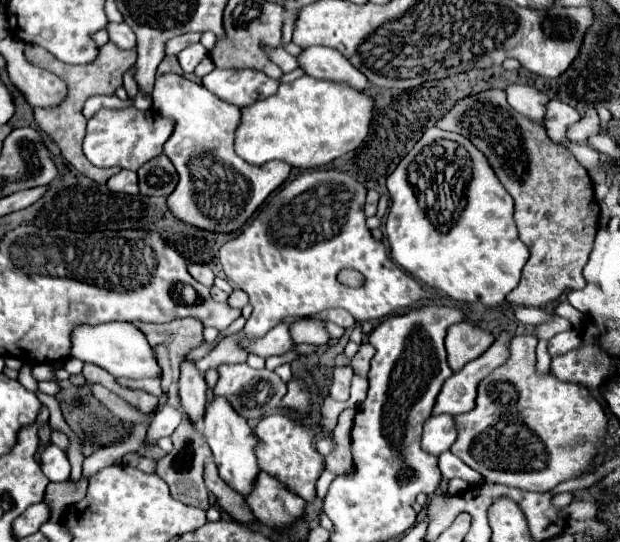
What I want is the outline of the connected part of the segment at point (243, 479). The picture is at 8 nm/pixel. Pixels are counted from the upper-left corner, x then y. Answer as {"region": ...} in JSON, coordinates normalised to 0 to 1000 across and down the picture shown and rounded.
{"region":[[[342,732],[342,740],[335,740],[329,769],[326,769],[326,799],[342,828],[345,839],[345,854],[355,869],[355,880],[384,910],[400,913],[406,906],[406,891],[410,880],[416,876],[416,854],[410,843],[410,821],[413,821],[413,803],[406,799],[403,784],[397,780],[397,773],[387,762],[377,762],[377,755],[371,755],[371,744],[361,732]]]}

